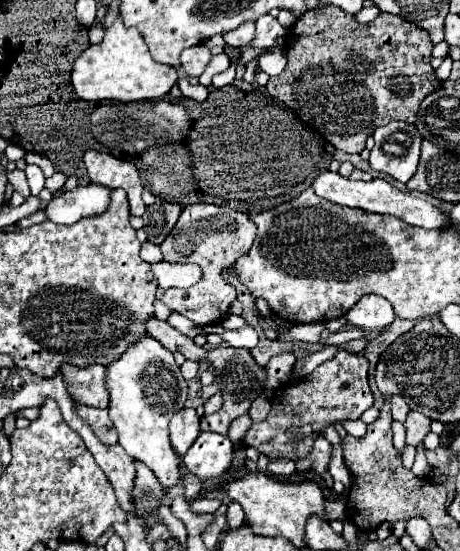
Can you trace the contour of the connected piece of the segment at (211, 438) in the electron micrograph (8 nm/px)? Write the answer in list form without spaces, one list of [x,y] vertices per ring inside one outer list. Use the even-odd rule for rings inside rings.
[[[201,431],[187,455],[183,457],[185,467],[199,479],[223,475],[233,459],[233,443],[227,435]]]

